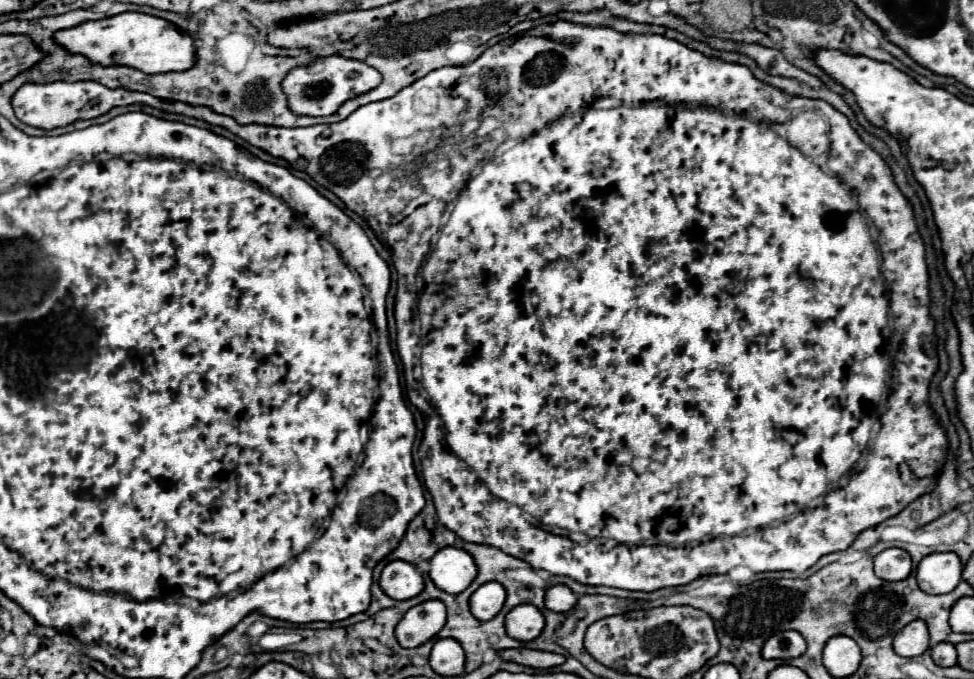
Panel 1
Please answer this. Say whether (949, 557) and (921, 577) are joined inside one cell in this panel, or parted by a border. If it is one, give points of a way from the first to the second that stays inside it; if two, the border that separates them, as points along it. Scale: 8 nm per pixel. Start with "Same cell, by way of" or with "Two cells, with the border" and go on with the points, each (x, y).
Same cell, by way of (938, 562)

